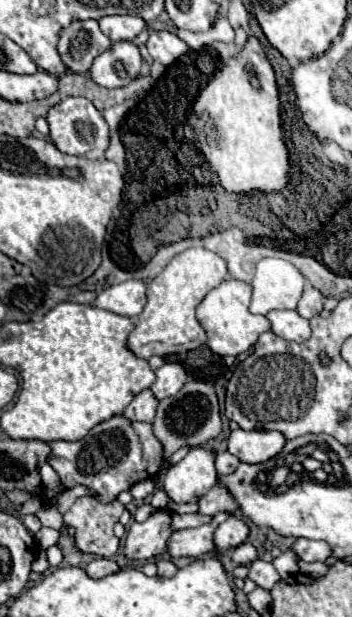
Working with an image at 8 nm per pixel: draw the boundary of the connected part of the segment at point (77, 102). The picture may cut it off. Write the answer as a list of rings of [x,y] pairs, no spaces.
[[[66,98],[48,112],[48,124],[50,124],[50,138],[66,154],[84,156],[90,160],[98,160],[104,156],[106,148],[110,146],[110,128],[102,116],[100,110],[88,100],[88,98]]]

